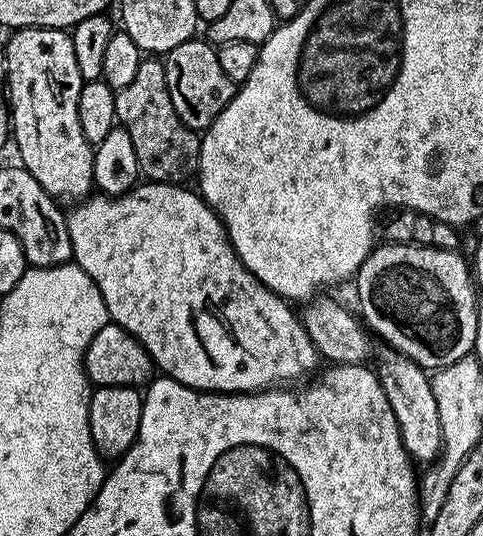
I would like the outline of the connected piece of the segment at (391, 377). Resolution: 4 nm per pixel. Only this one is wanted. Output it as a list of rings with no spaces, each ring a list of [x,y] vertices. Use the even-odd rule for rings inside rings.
[[[390,347],[382,351],[383,362],[380,363],[379,369],[377,368],[377,376],[385,391],[385,399],[389,399],[389,407],[393,407],[403,450],[408,453],[412,462],[434,462],[443,451],[443,435],[428,370]]]

